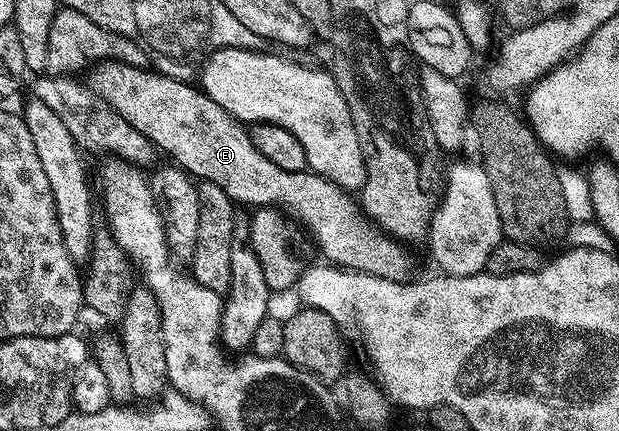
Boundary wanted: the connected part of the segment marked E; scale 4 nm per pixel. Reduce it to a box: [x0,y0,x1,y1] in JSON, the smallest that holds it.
[91,62,277,207]

